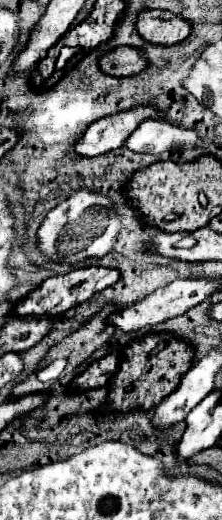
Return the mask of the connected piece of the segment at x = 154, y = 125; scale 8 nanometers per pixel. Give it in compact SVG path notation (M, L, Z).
M146 119L126 139L124 147L134 153L160 155L174 147L192 145L196 141L198 141L198 135L194 129L182 129L160 119Z

